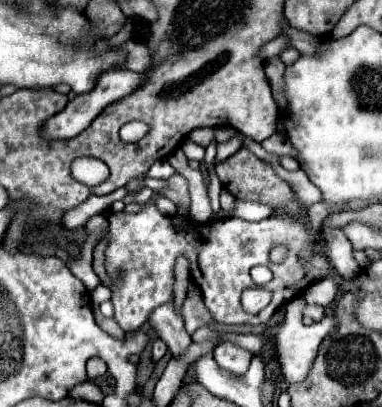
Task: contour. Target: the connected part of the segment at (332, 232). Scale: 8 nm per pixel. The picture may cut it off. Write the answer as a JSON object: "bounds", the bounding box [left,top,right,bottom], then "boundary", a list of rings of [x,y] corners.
{"bounds":[322,227,360,279],"boundary":[[[324,227],[322,237],[326,241],[326,255],[332,267],[338,271],[340,277],[344,279],[354,279],[360,273],[358,263],[352,257],[352,245],[338,227]]]}

